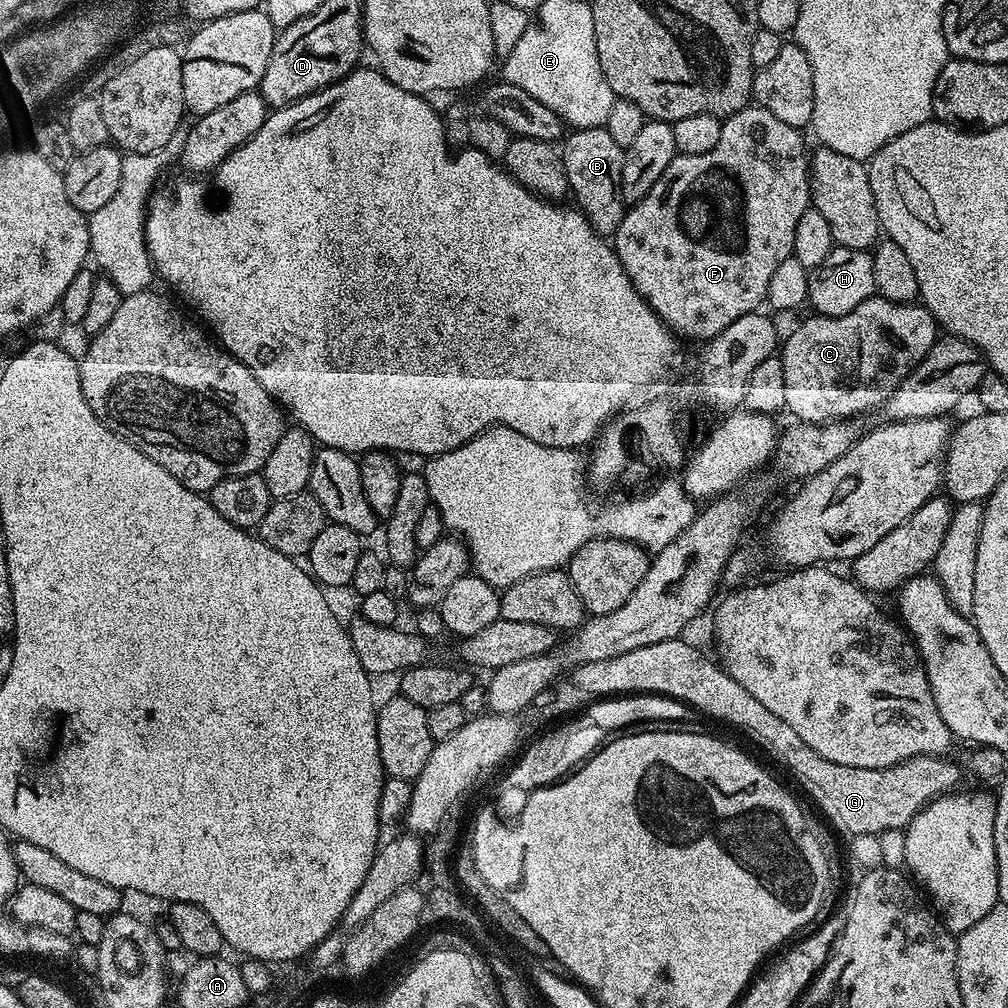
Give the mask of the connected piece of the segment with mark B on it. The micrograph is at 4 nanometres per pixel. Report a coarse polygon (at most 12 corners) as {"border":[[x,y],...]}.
{"border":[[602,126],[567,133],[568,191],[595,232],[626,211],[624,149]]}

